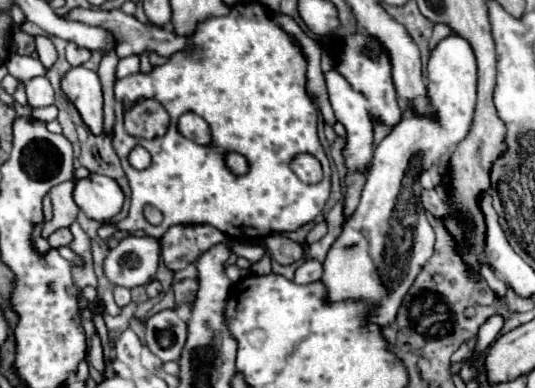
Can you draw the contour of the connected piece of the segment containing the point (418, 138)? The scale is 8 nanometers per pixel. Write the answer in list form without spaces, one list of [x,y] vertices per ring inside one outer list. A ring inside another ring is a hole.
[[[450,34],[444,40],[438,42],[438,46],[432,50],[428,60],[428,96],[436,108],[436,120],[428,120],[426,116],[418,116],[416,112],[408,110],[400,124],[392,128],[392,132],[380,142],[380,146],[374,150],[372,168],[368,174],[368,180],[364,184],[364,190],[360,194],[360,202],[346,220],[342,234],[332,244],[326,260],[324,260],[324,272],[320,282],[326,288],[326,302],[346,302],[346,300],[362,300],[366,306],[370,306],[366,320],[374,322],[380,328],[390,326],[396,320],[396,312],[402,304],[402,298],[406,296],[408,288],[412,286],[414,278],[422,270],[422,266],[430,260],[434,252],[434,230],[426,220],[426,210],[420,204],[420,192],[422,186],[418,182],[418,176],[424,168],[436,164],[444,156],[448,156],[458,142],[464,140],[464,136],[470,130],[474,104],[476,104],[476,56],[470,46],[470,42],[458,34]]]

